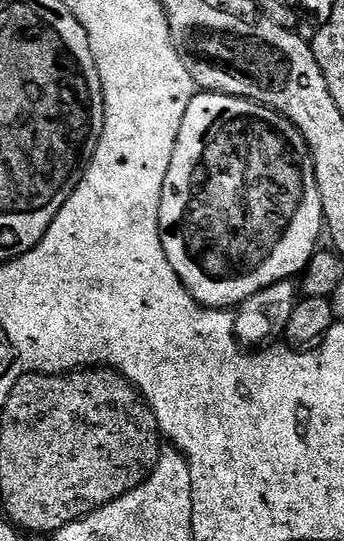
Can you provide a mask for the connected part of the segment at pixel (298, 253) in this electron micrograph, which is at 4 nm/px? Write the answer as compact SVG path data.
M198 92L187 107L187 115L183 115L183 127L179 127L179 139L175 143L175 151L171 155L171 167L167 167L167 179L163 179L161 206L159 207L159 227L163 251L175 267L175 275L187 287L187 291L206 309L227 309L246 301L265 287L271 287L276 281L287 281L304 274L309 268L309 260L318 252L317 240L323 237L323 199L319 199L319 183L315 175L315 163L309 154L309 145L286 117L265 105L248 101L242 97L232 97L222 93Z

